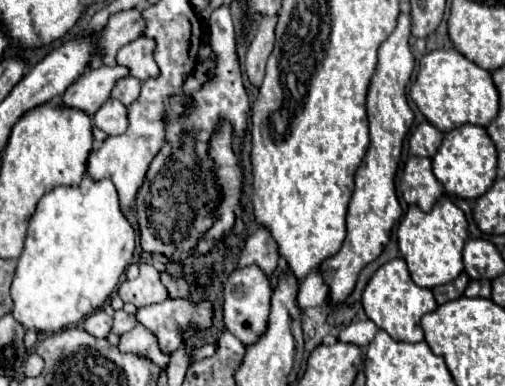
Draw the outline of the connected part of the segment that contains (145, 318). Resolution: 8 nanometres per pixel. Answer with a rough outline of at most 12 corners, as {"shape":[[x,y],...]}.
{"shape":[[168,298],[136,320],[158,336],[164,354],[210,328],[210,302]]}

